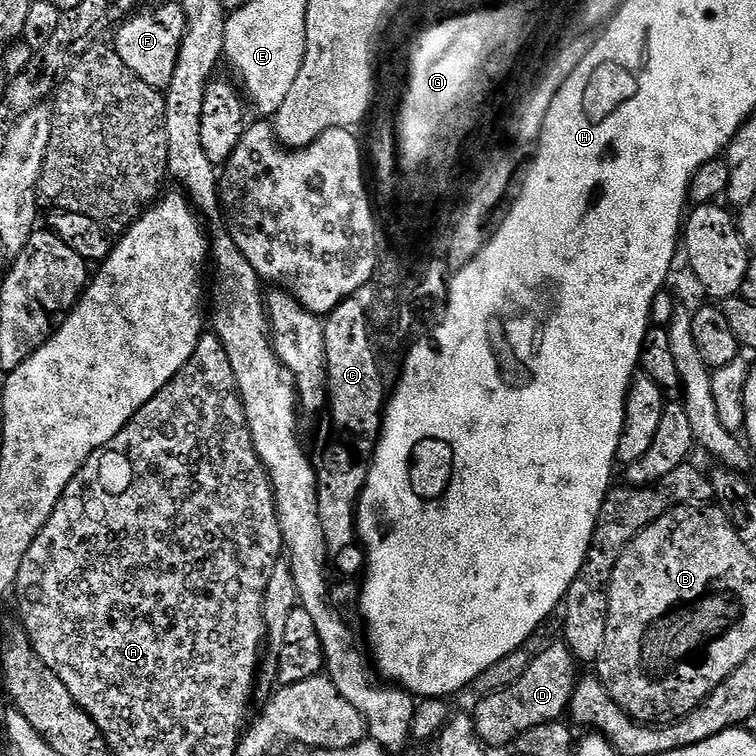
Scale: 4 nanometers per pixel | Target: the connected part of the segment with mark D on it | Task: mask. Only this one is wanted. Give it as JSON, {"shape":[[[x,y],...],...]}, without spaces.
{"shape":[[[567,643],[544,648],[528,664],[528,669],[501,692],[492,692],[474,711],[476,734],[489,749],[511,745],[517,736],[543,723],[559,721],[569,711],[572,692],[578,683],[577,661]]]}

